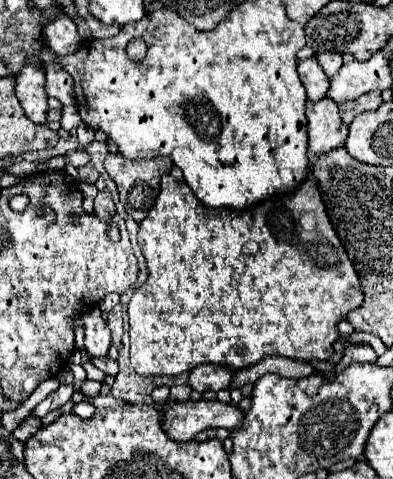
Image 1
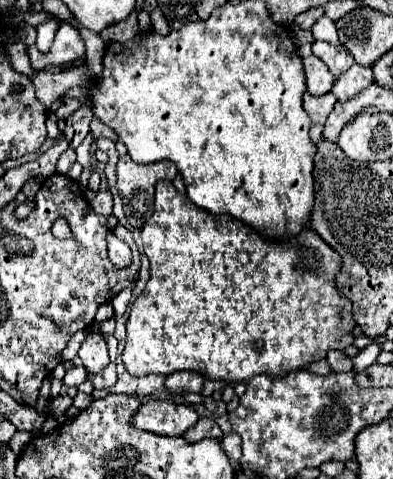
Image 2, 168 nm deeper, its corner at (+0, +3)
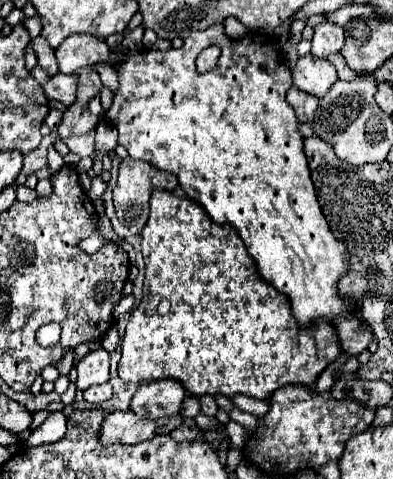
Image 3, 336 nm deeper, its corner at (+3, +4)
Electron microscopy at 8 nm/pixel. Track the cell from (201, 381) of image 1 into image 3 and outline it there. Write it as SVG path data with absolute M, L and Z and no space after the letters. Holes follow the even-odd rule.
M158 380L158 384L140 384L138 392L130 400L130 410L140 418L166 418L174 416L182 408L182 388L170 384L170 380Z

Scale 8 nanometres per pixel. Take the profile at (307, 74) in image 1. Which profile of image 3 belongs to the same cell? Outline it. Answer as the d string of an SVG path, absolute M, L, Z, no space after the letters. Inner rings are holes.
M312 54L298 58L298 64L292 68L292 78L294 86L316 98L322 98L338 80L336 68L328 60L314 58Z

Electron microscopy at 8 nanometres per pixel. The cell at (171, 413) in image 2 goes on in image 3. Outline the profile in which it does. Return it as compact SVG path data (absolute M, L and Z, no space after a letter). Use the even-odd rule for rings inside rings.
M112 412L104 418L98 442L104 446L110 444L140 444L160 434L170 434L182 424L182 416L168 416L158 420L146 420L134 416L134 412Z

